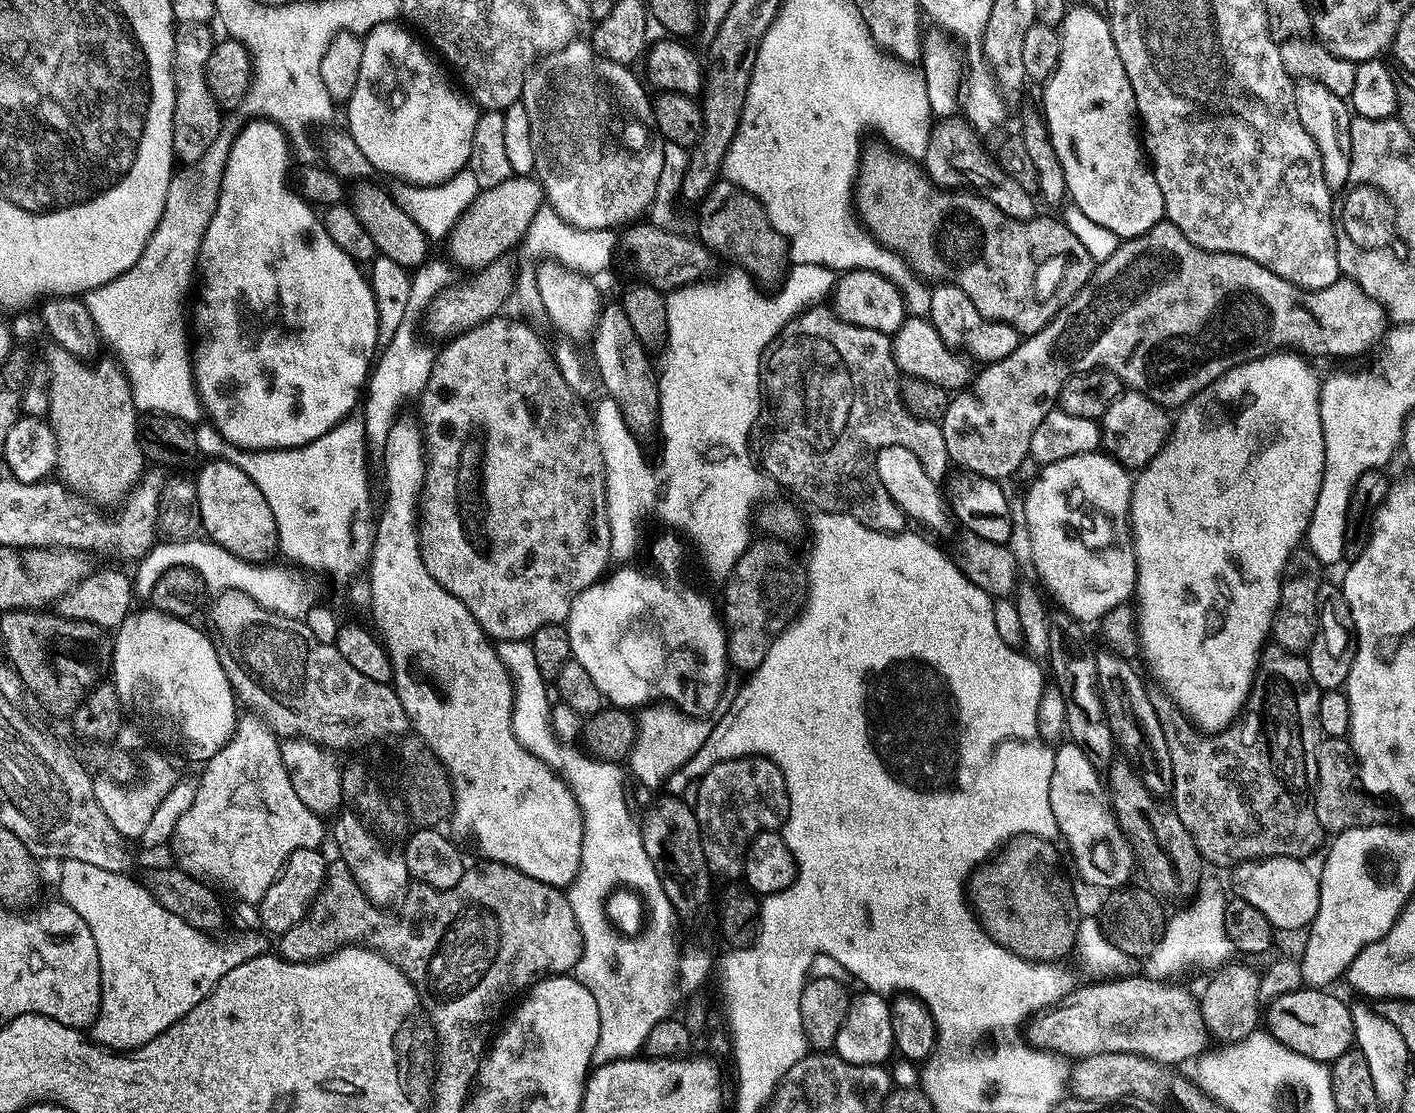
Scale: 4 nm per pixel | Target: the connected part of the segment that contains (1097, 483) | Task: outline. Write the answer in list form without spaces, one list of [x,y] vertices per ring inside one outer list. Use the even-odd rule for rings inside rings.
[[[1100,450],[1090,454],[1074,454],[1074,458],[1062,458],[1062,462],[1050,462],[1043,465],[1039,471],[1040,473],[1033,478],[1032,485],[1029,486],[1028,493],[1024,496],[1024,520],[1028,523],[1028,544],[1032,547],[1032,564],[1036,567],[1037,574],[1040,575],[1041,581],[1039,580],[1039,583],[1042,585],[1043,591],[1053,601],[1056,599],[1060,603],[1059,607],[1067,612],[1073,620],[1077,622],[1085,622],[1084,620],[1098,622],[1106,613],[1114,610],[1114,606],[1129,603],[1136,591],[1136,555],[1132,545],[1128,514],[1130,498],[1132,497],[1133,477],[1130,475],[1129,469],[1123,468],[1117,460],[1113,460],[1111,456]]]

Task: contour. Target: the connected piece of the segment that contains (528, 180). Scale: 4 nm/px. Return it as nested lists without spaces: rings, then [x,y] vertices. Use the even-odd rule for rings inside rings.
[[[513,176],[506,182],[498,182],[498,186],[490,186],[481,190],[476,195],[474,202],[458,218],[458,222],[446,237],[448,243],[448,256],[460,268],[467,270],[479,270],[490,266],[490,262],[497,260],[499,256],[509,255],[513,251],[512,247],[519,245],[527,234],[531,219],[537,213],[540,204],[545,203],[544,190],[540,186],[539,180],[532,176]]]

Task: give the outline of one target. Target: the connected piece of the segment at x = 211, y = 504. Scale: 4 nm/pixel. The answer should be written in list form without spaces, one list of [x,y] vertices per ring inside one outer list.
[[[212,458],[194,479],[203,535],[222,546],[250,566],[260,566],[278,552],[278,534],[270,505],[262,498],[262,490],[241,468],[228,460]]]

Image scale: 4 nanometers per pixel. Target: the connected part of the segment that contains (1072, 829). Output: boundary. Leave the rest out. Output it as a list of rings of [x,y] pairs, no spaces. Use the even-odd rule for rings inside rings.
[[[1064,742],[1055,754],[1054,774],[1050,774],[1050,810],[1054,810],[1054,822],[1058,822],[1060,836],[1072,850],[1081,878],[1103,890],[1125,887],[1131,881],[1132,868],[1134,872],[1132,847],[1116,824],[1101,773],[1077,744]]]

